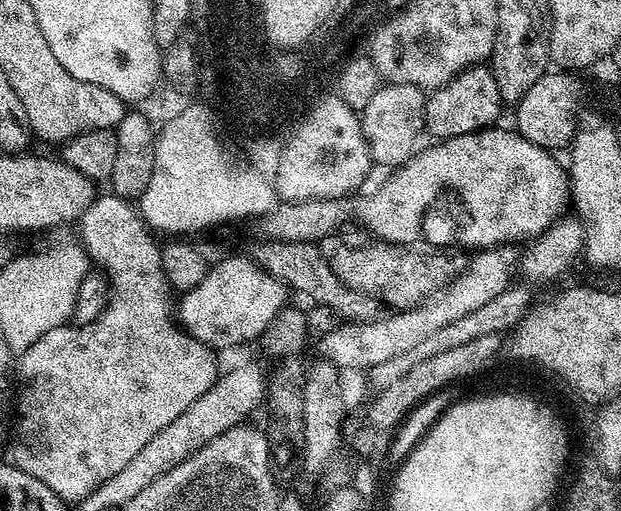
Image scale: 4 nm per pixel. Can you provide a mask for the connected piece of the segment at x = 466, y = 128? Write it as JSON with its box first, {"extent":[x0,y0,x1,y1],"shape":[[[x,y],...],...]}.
{"extent":[423,66,505,141],"shape":[[[476,66],[466,68],[461,74],[457,74],[449,83],[441,88],[434,89],[426,97],[423,106],[423,127],[426,135],[431,135],[436,141],[457,138],[461,134],[470,132],[482,132],[484,128],[492,127],[499,116],[499,111],[504,110],[505,103],[501,94],[498,92],[497,82],[494,80],[494,74],[490,67]]]}

